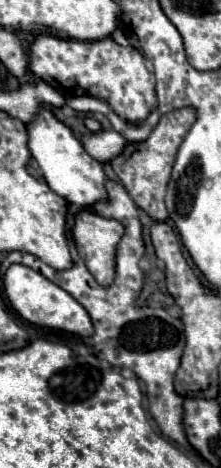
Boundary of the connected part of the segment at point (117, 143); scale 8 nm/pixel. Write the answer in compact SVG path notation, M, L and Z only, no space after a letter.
M101 130L99 134L89 134L83 140L83 146L99 162L111 162L123 152L125 138L115 130Z

